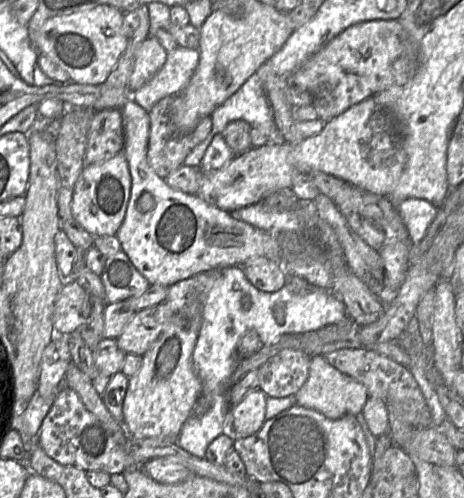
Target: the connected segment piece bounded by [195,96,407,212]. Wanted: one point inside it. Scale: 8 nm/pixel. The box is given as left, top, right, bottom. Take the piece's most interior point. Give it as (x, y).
(364, 146)

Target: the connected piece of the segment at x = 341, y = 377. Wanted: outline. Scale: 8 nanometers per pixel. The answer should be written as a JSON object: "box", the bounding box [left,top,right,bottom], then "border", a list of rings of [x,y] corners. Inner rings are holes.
{"box":[295,356,368,419],"border":[[[311,356],[308,378],[295,394],[297,405],[316,410],[329,419],[339,419],[348,414],[355,416],[363,411],[368,397],[363,384],[332,367],[323,356]]]}

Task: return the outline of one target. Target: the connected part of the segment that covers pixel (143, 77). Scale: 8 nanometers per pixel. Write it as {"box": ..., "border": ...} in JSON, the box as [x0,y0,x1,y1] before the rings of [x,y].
{"box":[127,36,167,92],"border":[[[148,36],[135,52],[133,72],[127,88],[134,92],[150,80],[164,65],[167,51],[152,36]]]}

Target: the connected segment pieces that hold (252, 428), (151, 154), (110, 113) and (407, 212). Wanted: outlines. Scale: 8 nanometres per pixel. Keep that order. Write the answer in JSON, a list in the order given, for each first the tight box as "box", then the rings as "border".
[{"box":[228,389,267,438],"border":[[[259,389],[231,406],[232,422],[228,431],[234,438],[247,438],[257,433],[264,422],[267,396]]]},{"box":[147,96,212,179],"border":[[[171,96],[162,98],[148,111],[150,130],[147,162],[151,169],[162,179],[166,179],[171,172],[183,165],[186,156],[207,137],[212,126],[211,118],[204,117],[191,132],[183,133],[179,131],[171,119],[171,103],[173,98]]]},{"box":[85,108,124,165],"border":[[[120,108],[97,111],[90,124],[85,165],[100,163],[123,151],[124,130]]]},{"box":[396,198,437,243],"border":[[[408,198],[396,205],[411,243],[420,242],[437,214],[437,207],[425,199]]]}]

